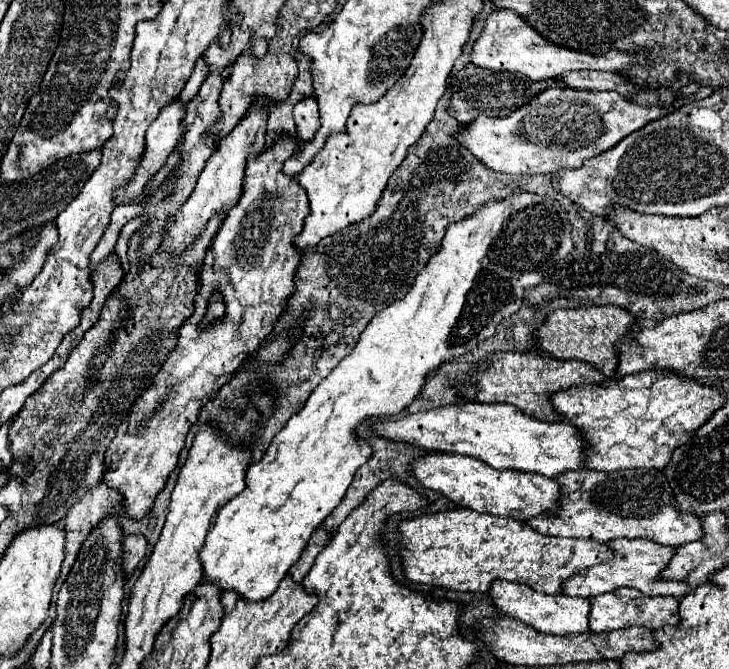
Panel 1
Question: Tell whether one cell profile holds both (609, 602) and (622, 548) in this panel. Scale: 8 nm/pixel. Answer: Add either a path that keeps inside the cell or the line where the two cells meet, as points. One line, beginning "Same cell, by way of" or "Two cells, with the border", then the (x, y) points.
Two cells, with the border (589, 598), (627, 587), (637, 589), (648, 597), (672, 596), (680, 599)

